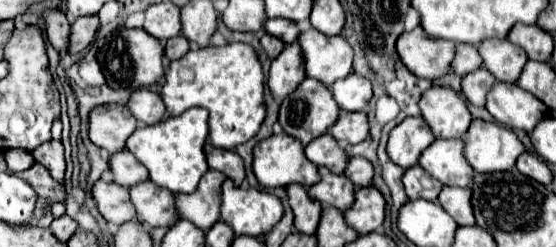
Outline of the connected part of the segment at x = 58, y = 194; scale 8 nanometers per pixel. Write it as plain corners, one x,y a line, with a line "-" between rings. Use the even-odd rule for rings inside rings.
34,163
30,169
22,171
20,177
32,185
38,193
38,205
34,209
34,221
38,221
46,209
58,201
64,201
64,185
50,177
50,171
42,163

